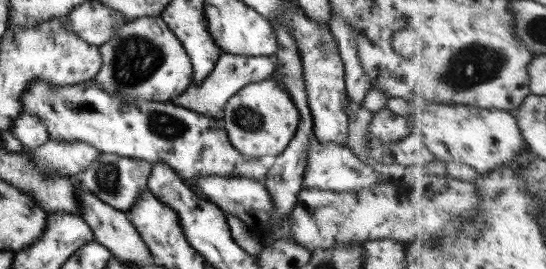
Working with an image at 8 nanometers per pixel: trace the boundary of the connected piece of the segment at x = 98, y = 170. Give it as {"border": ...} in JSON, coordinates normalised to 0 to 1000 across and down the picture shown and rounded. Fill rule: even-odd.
{"border":[[[185,565],[170,606],[150,636],[147,680],[203,773],[233,788],[245,762],[258,706],[269,699],[269,662],[277,647],[277,625],[280,625],[280,606],[273,599]]]}

